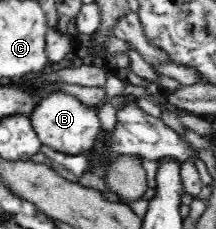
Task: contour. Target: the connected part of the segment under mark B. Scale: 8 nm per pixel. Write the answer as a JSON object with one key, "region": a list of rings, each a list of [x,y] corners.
{"region":[[[57,91],[57,94],[47,96],[47,100],[39,103],[39,108],[35,108],[31,122],[33,128],[37,130],[38,138],[43,145],[47,145],[57,152],[64,154],[82,154],[87,150],[92,150],[99,140],[99,130],[102,129],[101,120],[95,107],[83,104],[78,98]]]}

